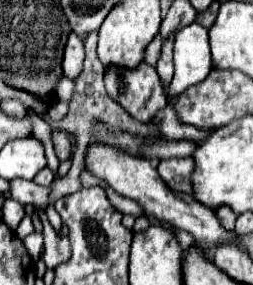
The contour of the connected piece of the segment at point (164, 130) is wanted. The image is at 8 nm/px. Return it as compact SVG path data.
M172 103L159 111L151 121L158 123L159 134L167 139L200 141L202 137L208 137L210 133L214 133L214 129L204 131L204 129L194 129L194 125L182 125L182 121L178 121L178 113L176 113Z

